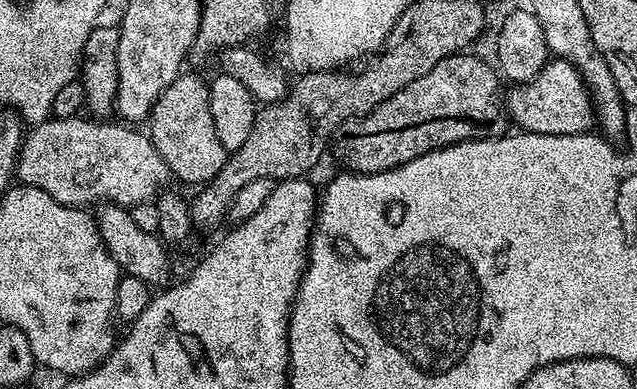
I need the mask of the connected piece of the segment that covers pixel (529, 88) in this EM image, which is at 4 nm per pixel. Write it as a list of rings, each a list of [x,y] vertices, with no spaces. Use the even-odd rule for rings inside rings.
[[[558,58],[548,59],[547,63],[533,79],[516,83],[505,92],[505,111],[510,123],[516,129],[537,134],[553,134],[554,136],[582,136],[596,127],[595,106],[591,103],[591,93],[587,81],[572,64]]]

